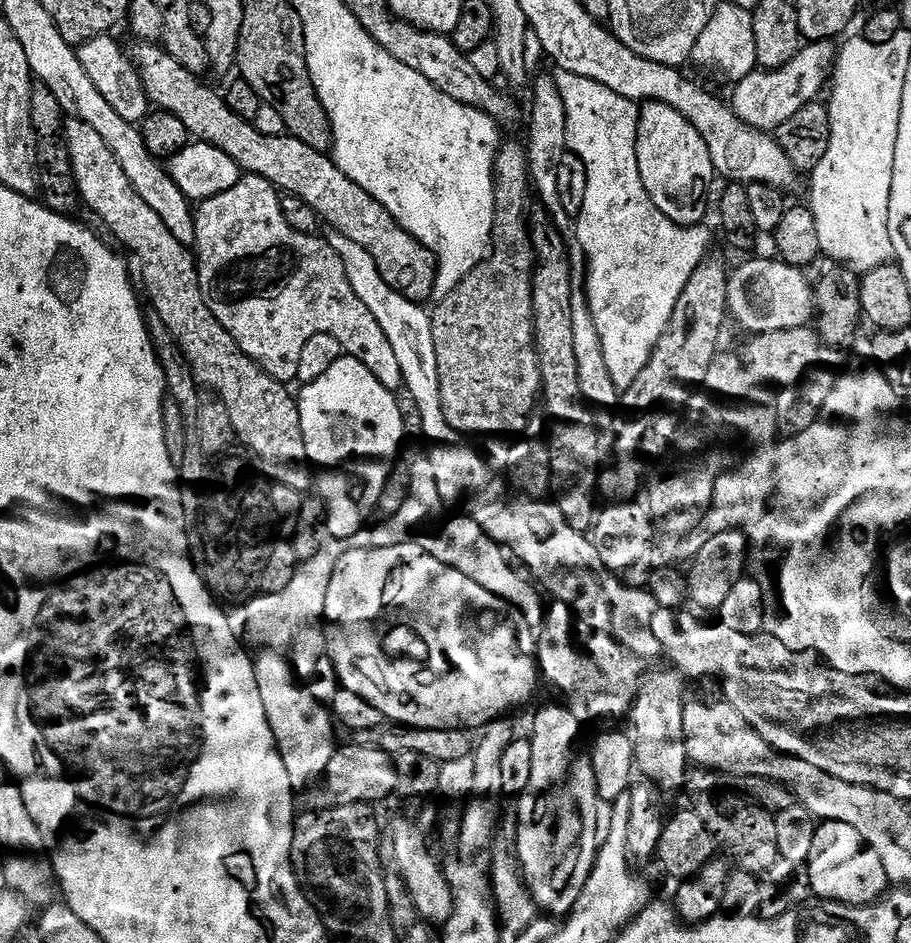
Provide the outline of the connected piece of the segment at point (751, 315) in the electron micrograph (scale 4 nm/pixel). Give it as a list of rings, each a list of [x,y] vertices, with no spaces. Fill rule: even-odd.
[[[779,258],[748,260],[731,269],[728,277],[728,314],[750,334],[806,328],[813,323],[816,312],[814,284],[801,269],[785,264]]]

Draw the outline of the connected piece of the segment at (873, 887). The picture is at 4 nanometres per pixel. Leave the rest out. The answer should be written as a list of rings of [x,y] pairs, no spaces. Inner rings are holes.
[[[846,822],[817,827],[806,871],[808,884],[816,895],[813,897],[839,904],[874,904],[885,895],[890,884],[882,858],[878,858],[878,854],[874,854],[874,850],[861,840],[860,835],[846,826]]]

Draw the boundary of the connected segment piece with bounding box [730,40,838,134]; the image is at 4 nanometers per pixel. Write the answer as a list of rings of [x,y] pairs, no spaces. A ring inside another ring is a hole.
[[[830,40],[808,42],[801,47],[792,61],[776,71],[755,70],[748,77],[735,83],[730,103],[740,120],[757,128],[760,132],[775,133],[786,121],[794,118],[802,106],[813,103],[820,92],[820,87],[826,84],[826,77],[833,67],[837,45]]]

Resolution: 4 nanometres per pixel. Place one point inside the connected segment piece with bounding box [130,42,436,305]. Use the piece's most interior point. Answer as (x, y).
(295, 169)

